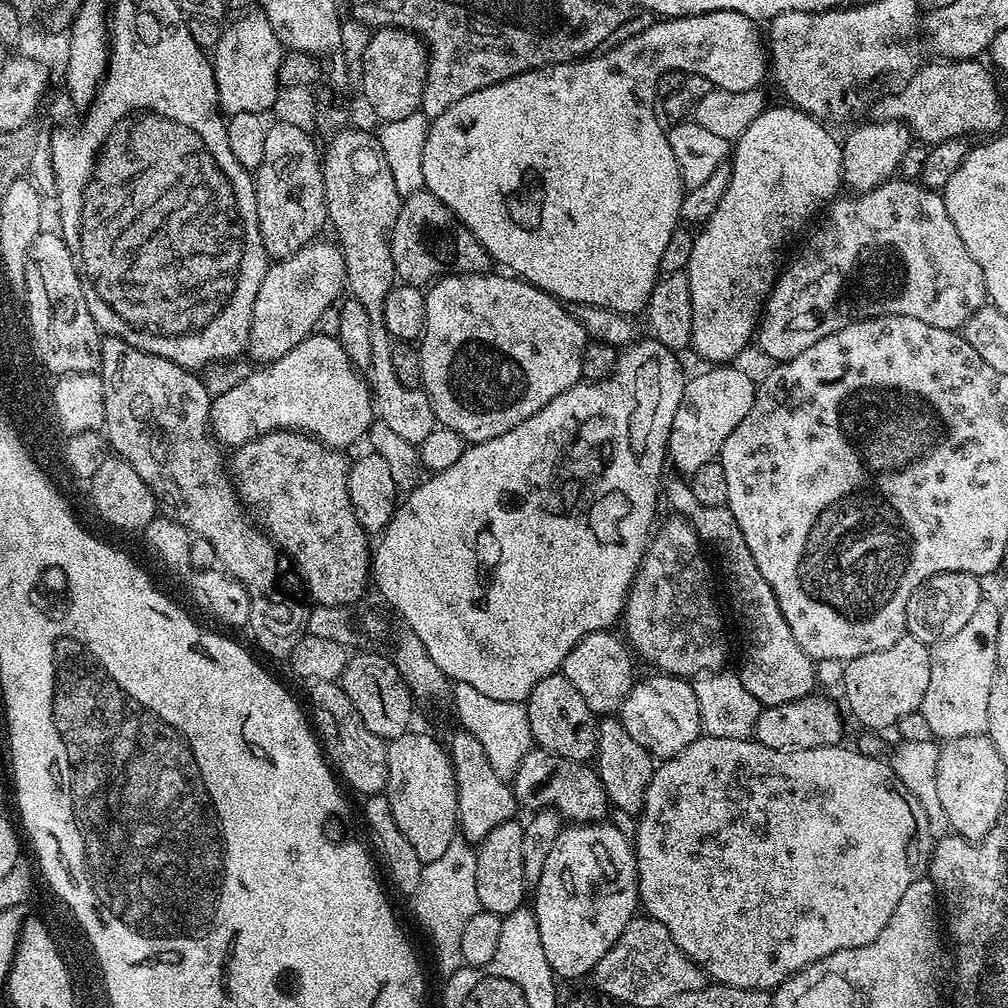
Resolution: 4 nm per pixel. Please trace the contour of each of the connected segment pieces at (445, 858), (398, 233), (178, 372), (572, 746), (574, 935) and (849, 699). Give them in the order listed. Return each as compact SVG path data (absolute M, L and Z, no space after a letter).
M455 836L441 857L425 864L412 900L414 912L430 938L437 970L444 978L454 975L464 966L461 950L463 929L474 914L482 910L478 902L475 849L463 836Z
M427 190L403 197L400 213L388 241L396 275L405 284L428 286L441 276L469 276L475 272L487 273L494 261L474 238L474 234L434 194Z
M105 335L101 339L100 362L98 375L104 380L106 390L103 431L111 451L119 459L134 466L134 470L138 470L138 478L142 478L142 482L146 482L146 486L150 486L156 496L159 511L188 529L193 537L201 536L216 551L216 556L220 559L219 567L238 582L242 582L242 586L246 586L250 594L247 627L252 628L257 646L268 656L291 657L294 646L298 646L298 642L306 634L306 608L276 589L278 549L271 536L253 519L249 509L242 503L226 467L226 456L223 456L225 453L210 435L208 419L212 396L207 386L196 377L199 375L195 371L138 350L124 340L119 340L117 336Z
M563 674L542 678L526 701L533 741L547 752L567 760L588 762L596 755L596 725L598 717L582 702L582 694L570 686Z
M611 822L569 823L567 826L561 827L558 838L554 842L554 846L551 847L550 854L546 857L546 862L542 862L542 878L538 878L538 882L534 885L534 892L536 892L536 901L531 901L530 907L538 918L538 934L542 938L542 950L546 950L546 962L550 962L553 973L561 981L576 980L579 976L587 977L598 966L598 962L602 962L606 950L610 950L610 946L614 946L614 942L618 942L622 930L626 930L628 923L637 915L640 891L636 881L636 853L633 841L624 838Z
M905 634L902 638L898 638L898 642L894 642L894 646L886 646L886 650L874 650L874 654L862 654L862 658L854 658L853 660L847 661L844 665L844 680L843 680L843 685L842 685L842 692L844 692L844 700L843 703L846 705L848 703L848 708L850 711L852 711L852 716L854 719L857 720L858 723L860 724L865 724L866 727L865 729L868 730L880 730L876 728L889 728L889 730L895 729L896 723L899 722L902 718L906 718L906 714L910 714L911 712L918 712L920 710L920 703L922 702L922 698L926 698L926 685L930 683L930 654L932 653L931 647L929 645L923 644L918 638L914 638L913 636Z

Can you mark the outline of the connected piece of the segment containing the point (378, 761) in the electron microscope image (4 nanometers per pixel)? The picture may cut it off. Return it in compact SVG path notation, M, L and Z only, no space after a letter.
M318 680L309 688L312 688L308 692L308 700L312 703L310 720L322 741L323 751L331 767L338 773L339 779L345 785L348 783L354 791L361 792L361 797L381 795L388 786L388 767L386 766L388 745L386 741L378 738L378 734L366 730L366 722L358 718L358 710L354 710L354 702L346 698L346 694L340 689L337 681Z

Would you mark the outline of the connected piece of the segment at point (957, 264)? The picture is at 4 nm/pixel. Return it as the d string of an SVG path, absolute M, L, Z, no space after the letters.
M893 178L882 186L878 186L869 192L848 194L848 197L837 198L832 201L827 209L828 217L824 225L808 240L808 245L800 252L800 257L789 266L788 269L779 273L776 285L772 287L772 293L764 304L764 311L760 314L758 325L758 344L772 362L783 362L790 358L798 358L806 346L814 346L822 338L842 330L847 324L853 324L856 320L868 320L871 316L905 316L906 318L918 318L918 322L926 322L926 326L938 326L942 330L951 332L963 329L964 323L972 317L979 308L985 307L986 293L984 279L982 278L982 266L974 262L970 250L966 250L966 242L962 242L954 222L950 222L950 213L946 210L946 202L943 195L937 189L926 187L923 182Z

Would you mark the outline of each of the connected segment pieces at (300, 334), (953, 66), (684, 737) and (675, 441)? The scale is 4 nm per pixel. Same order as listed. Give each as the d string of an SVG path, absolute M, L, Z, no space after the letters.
M320 238L298 250L298 254L269 263L262 286L258 286L258 296L254 298L246 349L249 357L260 360L256 362L277 360L294 350L298 342L317 331L322 314L341 299L340 291L346 285L344 254L332 244Z
M973 58L971 60L945 60L941 59L939 62L940 64L928 64L925 68L917 67L915 71L911 73L903 82L904 88L900 88L897 92L892 92L889 96L884 96L881 98L880 101L877 102L876 105L872 108L872 115L871 119L875 120L899 120L900 123L904 124L908 131L912 133L913 137L921 145L924 146L931 146L934 144L941 144L942 142L946 142L947 140L958 140L961 138L973 138L972 136L980 136L976 138L988 138L991 137L993 134L999 133L1001 131L1000 128L1004 124L1004 104L1000 101L1000 88L996 85L996 80L992 77L993 69L989 67L987 63L979 64L981 61L979 59Z
M652 674L649 680L637 679L632 693L619 710L618 718L622 726L626 726L630 738L634 738L634 742L638 742L638 746L645 748L653 758L660 760L677 756L702 734L695 687L678 676Z
M736 366L709 367L709 372L700 372L685 383L668 439L667 459L677 473L693 474L715 461L734 426L750 414L750 406L756 401L757 381L752 381L742 369L732 367Z

